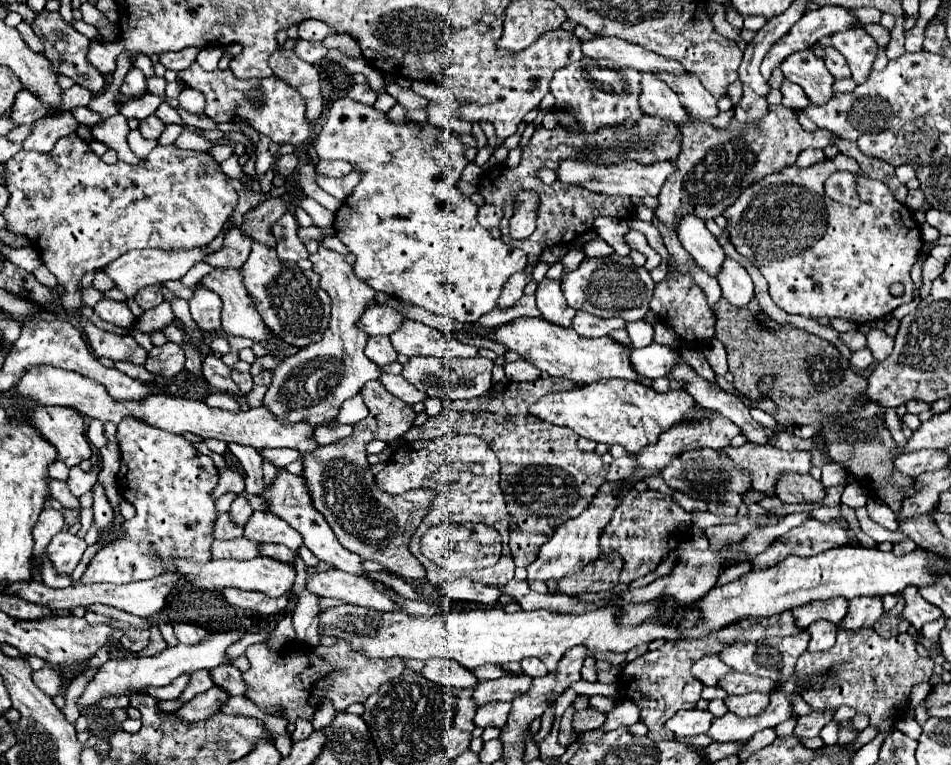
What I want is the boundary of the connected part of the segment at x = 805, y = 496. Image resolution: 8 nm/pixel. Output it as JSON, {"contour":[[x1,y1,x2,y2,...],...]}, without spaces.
{"contour":[[781,474,773,486,775,496,785,504,821,502,825,486,811,474]]}

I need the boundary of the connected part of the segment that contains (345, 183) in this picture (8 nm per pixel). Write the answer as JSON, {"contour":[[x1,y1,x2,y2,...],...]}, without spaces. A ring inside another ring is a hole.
{"contour":[[353,170,351,174,341,178,327,178,327,176,323,176,323,174,317,172,317,184,325,192,333,194,339,200,345,200,353,192,353,186,359,184,359,180,361,180,361,172,359,170]]}

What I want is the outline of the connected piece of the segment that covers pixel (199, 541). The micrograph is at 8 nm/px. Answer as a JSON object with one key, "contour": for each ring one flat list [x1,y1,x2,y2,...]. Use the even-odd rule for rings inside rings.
{"contour":[[125,418,123,422,119,422,117,442,121,450,121,468,117,472,117,488,119,488,119,494,135,506,137,514,123,524,125,534,121,540,115,540,113,544,101,548,91,558,87,570,81,576,81,582,73,582,75,586,93,584,93,582,147,580,147,578,159,576,161,572,173,572,175,566,171,560,175,558,187,558,195,562,205,562,211,558,211,542,215,540,213,526,217,520,215,498,211,496,211,492,215,490,217,480,219,480,219,472,213,460,197,452,183,436,167,434,135,418]]}

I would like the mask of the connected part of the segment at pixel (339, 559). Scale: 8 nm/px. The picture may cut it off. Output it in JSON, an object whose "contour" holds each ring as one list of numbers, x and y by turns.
{"contour":[[279,470,275,482,265,488,265,492,263,492,261,498,269,502,269,506,271,506,269,512,273,512,273,514,277,514,279,518,283,518,291,528,295,528,295,530,303,536,303,542,307,544,307,548,309,548,319,560,329,562,329,564,333,564,335,568,339,568,339,570,343,570,343,572,349,572,349,574,355,574,355,576,363,576,363,574,365,574,365,570,363,570,363,566,361,566,361,564,363,564,361,556,349,552,347,548,343,548,343,546,337,542,337,538,335,538,331,526,325,522,323,514,319,514,319,512,313,508,311,496,309,496,307,486,305,486,305,482,303,482,301,476,293,476,293,474,289,474,287,470]]}

